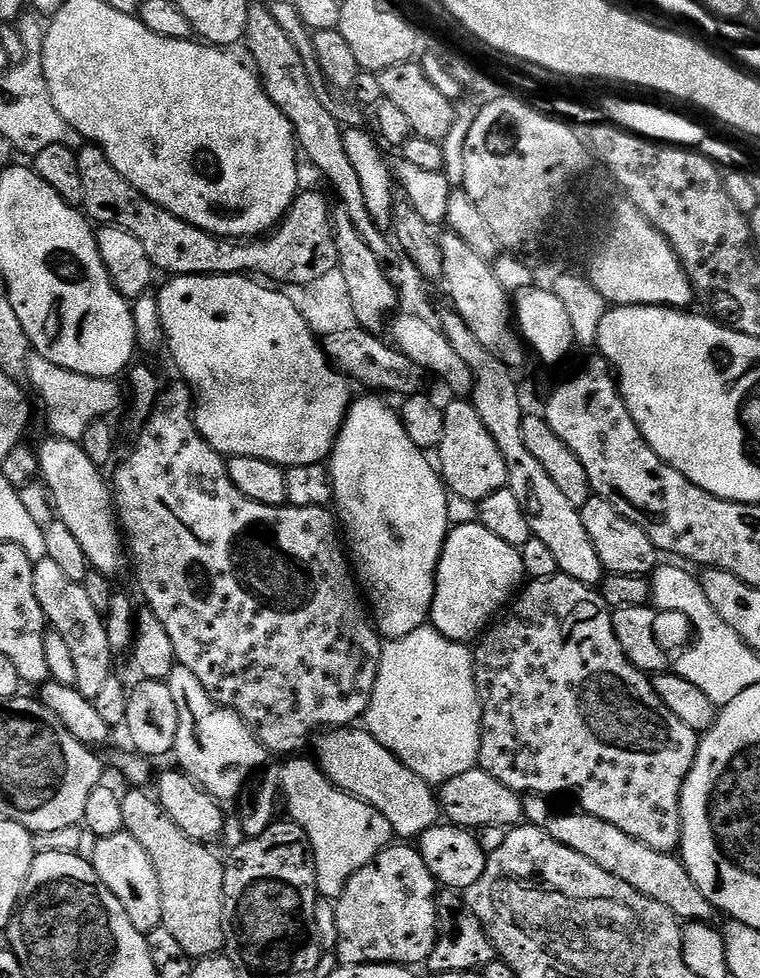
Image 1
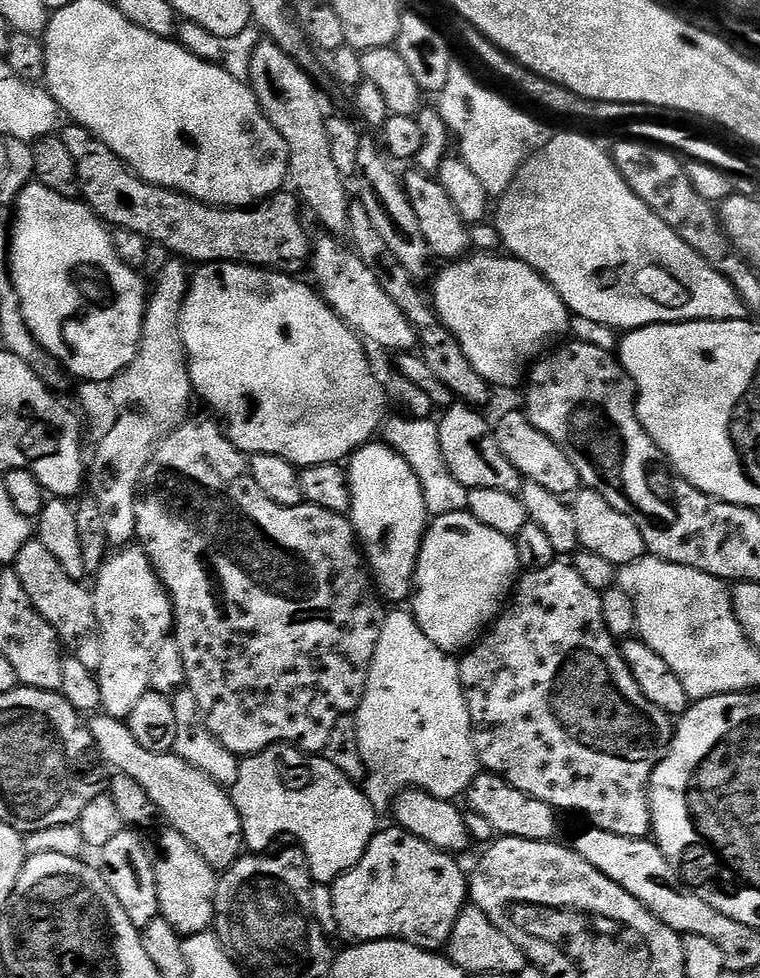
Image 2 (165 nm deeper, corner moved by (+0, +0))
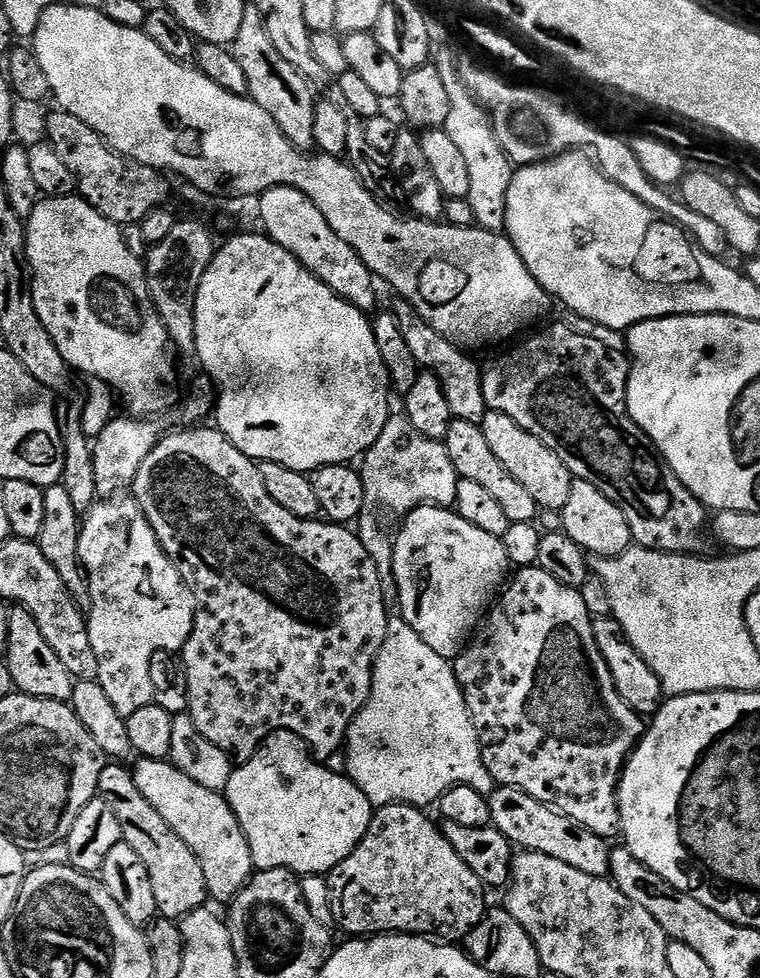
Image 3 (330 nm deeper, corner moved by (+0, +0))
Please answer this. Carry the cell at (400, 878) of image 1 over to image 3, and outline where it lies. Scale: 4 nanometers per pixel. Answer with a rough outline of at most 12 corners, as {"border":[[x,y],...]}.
{"border":[[387,804],[327,873],[352,938],[460,942],[486,885],[423,808]]}

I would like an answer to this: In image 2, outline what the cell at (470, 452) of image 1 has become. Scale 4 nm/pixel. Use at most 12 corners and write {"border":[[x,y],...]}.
{"border":[[463,402],[438,420],[441,456],[466,489],[519,493],[491,423]]}

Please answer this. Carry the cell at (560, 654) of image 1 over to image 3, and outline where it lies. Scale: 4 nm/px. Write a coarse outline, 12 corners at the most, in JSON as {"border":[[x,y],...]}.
{"border":[[519,569],[456,657],[484,765],[620,832],[646,731],[580,589]]}

